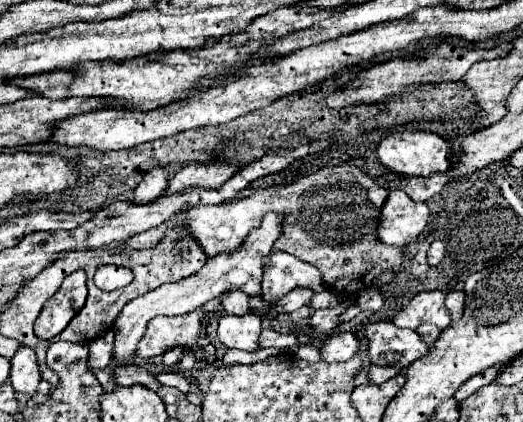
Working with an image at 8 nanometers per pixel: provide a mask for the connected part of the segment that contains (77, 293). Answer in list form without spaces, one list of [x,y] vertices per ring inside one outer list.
[[[76,271],[64,279],[60,289],[48,303],[42,307],[40,317],[34,323],[34,333],[40,339],[54,339],[56,333],[60,333],[70,319],[84,307],[86,303],[86,275],[84,271]]]

